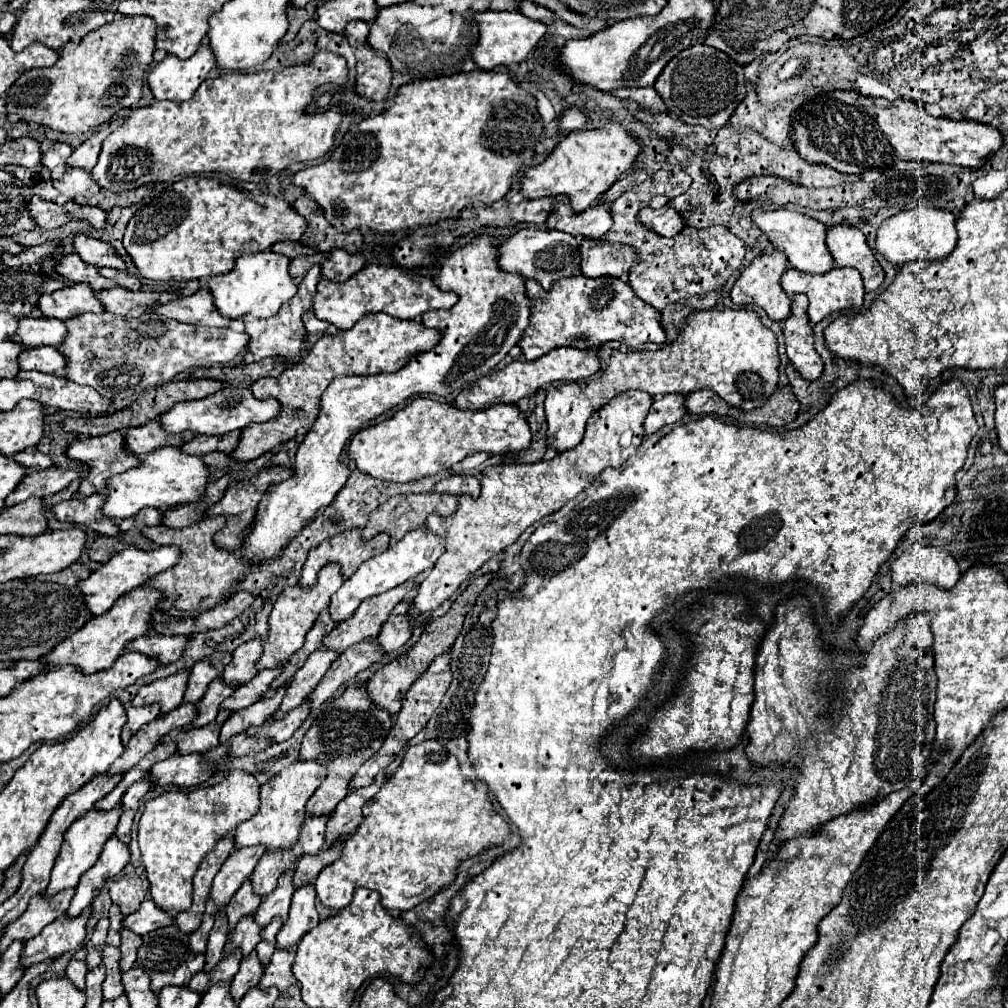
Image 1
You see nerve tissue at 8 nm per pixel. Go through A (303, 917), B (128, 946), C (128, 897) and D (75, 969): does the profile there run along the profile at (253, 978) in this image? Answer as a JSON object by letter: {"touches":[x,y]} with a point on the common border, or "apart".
{"A":"apart","B":"apart","C":"apart","D":"apart"}

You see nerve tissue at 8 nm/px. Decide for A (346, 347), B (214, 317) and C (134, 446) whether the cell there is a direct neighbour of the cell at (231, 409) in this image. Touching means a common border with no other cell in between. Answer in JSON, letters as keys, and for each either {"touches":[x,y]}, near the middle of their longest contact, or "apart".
{"A":{"touches":[263,399]},"B":"apart","C":{"touches":[161,426]}}

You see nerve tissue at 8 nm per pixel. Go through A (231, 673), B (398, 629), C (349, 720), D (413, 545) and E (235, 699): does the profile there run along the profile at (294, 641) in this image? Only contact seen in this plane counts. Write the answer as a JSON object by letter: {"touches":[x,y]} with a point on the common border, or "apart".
{"A":{"touches":[261,654]},"B":"apart","C":"apart","D":{"touches":[335,592]},"E":{"touches":[268,668]}}

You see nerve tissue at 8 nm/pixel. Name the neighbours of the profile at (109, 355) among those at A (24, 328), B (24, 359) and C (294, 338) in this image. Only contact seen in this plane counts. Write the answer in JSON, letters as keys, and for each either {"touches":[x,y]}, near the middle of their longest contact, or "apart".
{"A":{"touches":[64,335]},"B":{"touches":[64,357]},"C":{"touches":[248,339]}}

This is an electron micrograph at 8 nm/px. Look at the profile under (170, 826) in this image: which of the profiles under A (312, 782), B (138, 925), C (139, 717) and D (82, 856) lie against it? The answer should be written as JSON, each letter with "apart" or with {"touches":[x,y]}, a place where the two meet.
{"A":{"touches":[254,814]},"B":{"touches":[160,906]},"C":"apart","D":"apart"}

